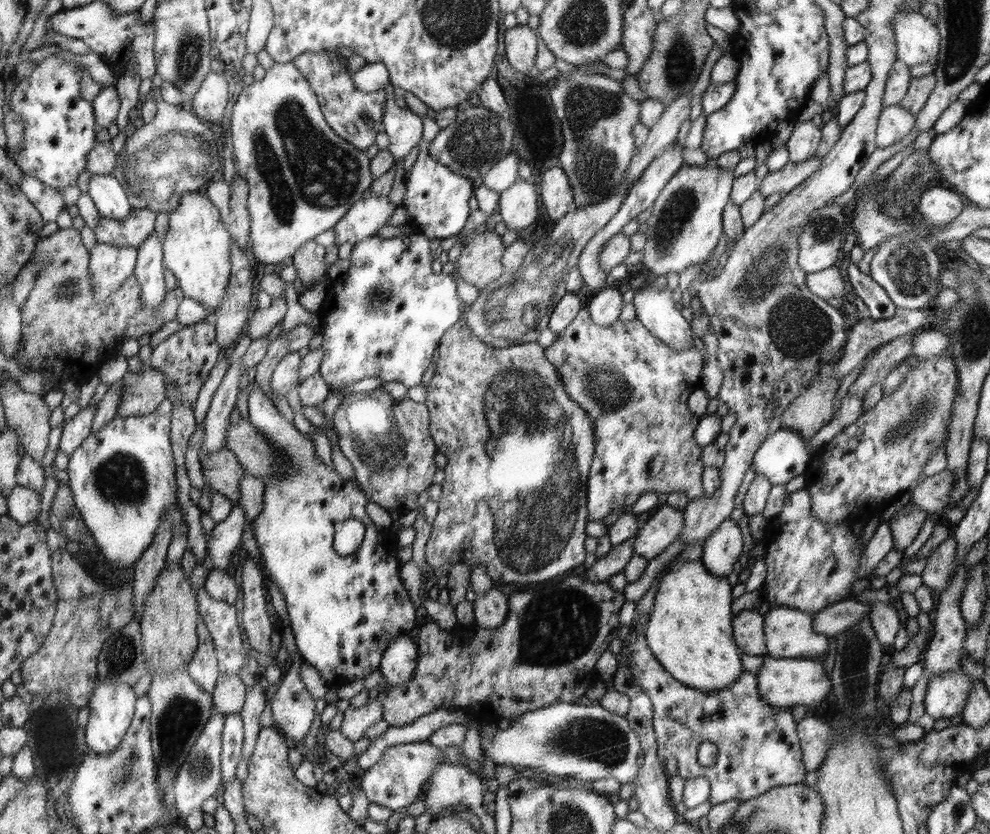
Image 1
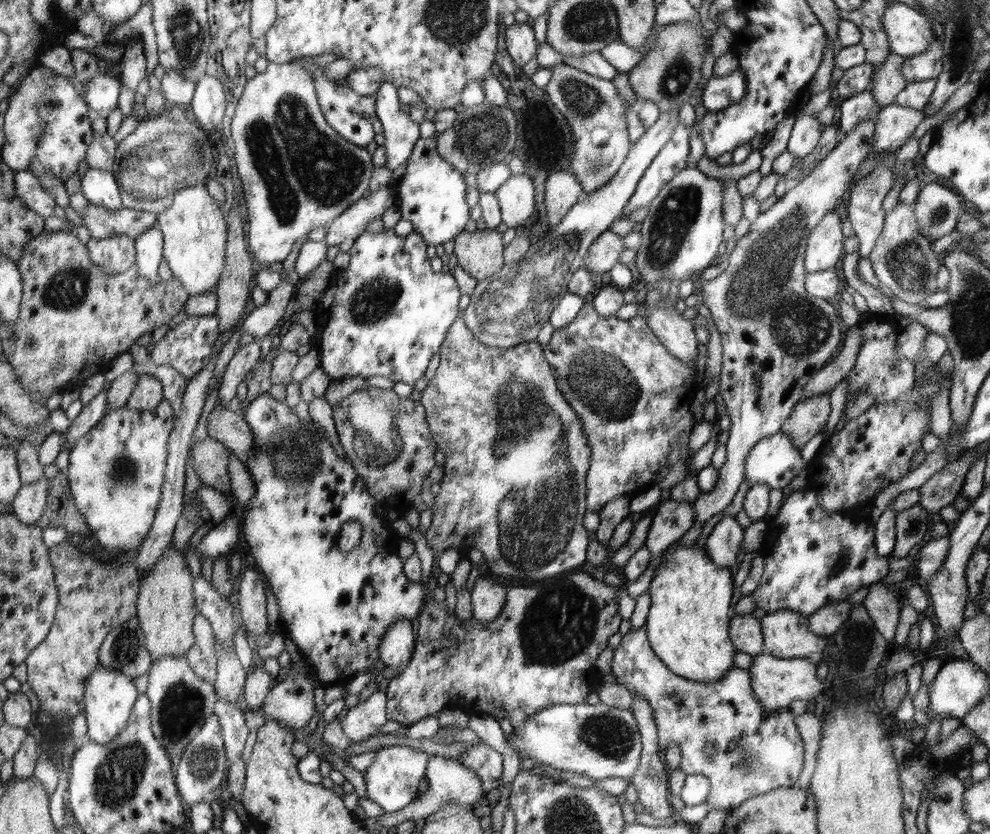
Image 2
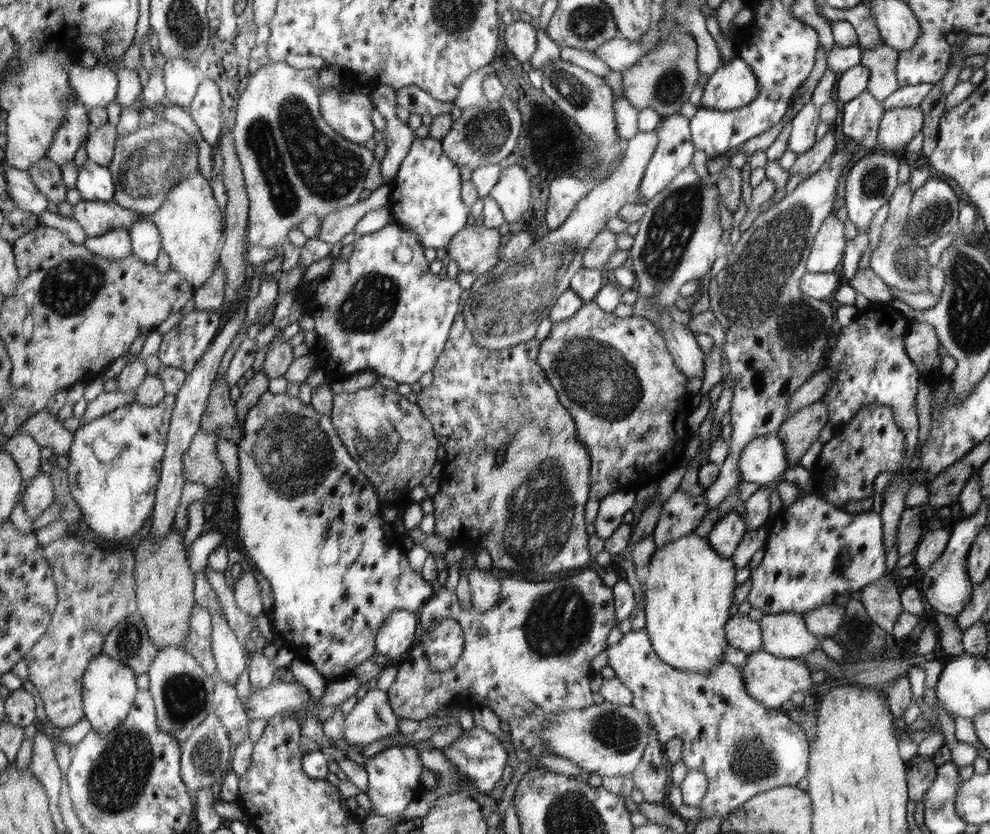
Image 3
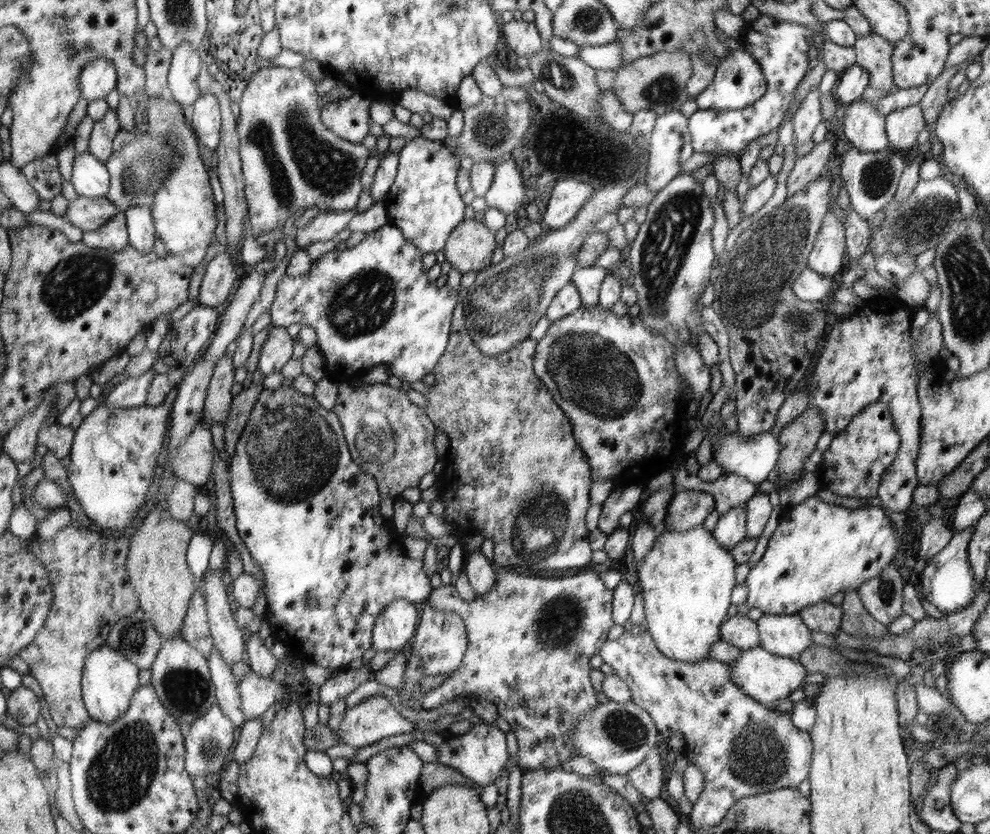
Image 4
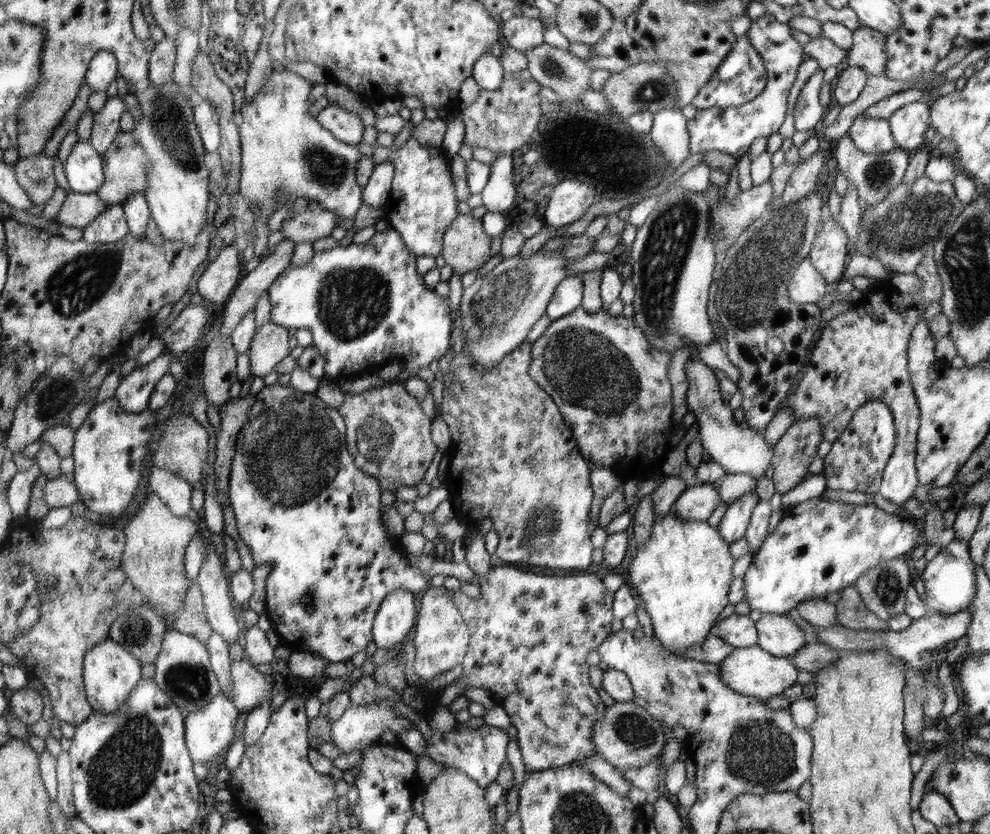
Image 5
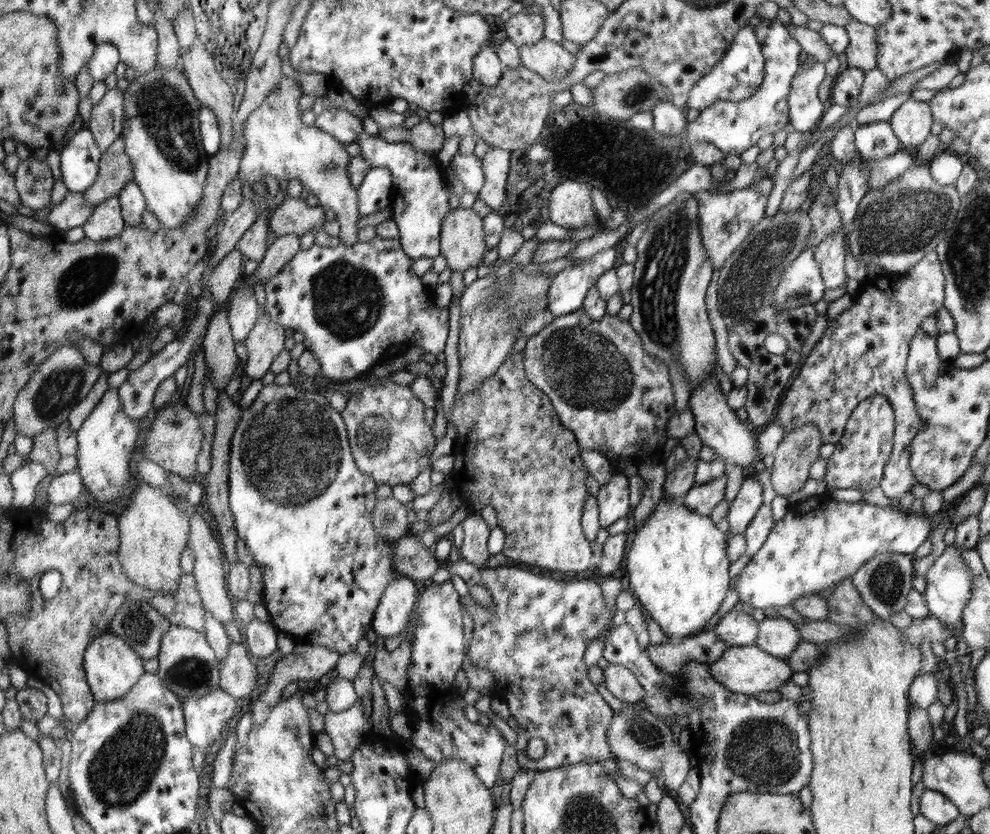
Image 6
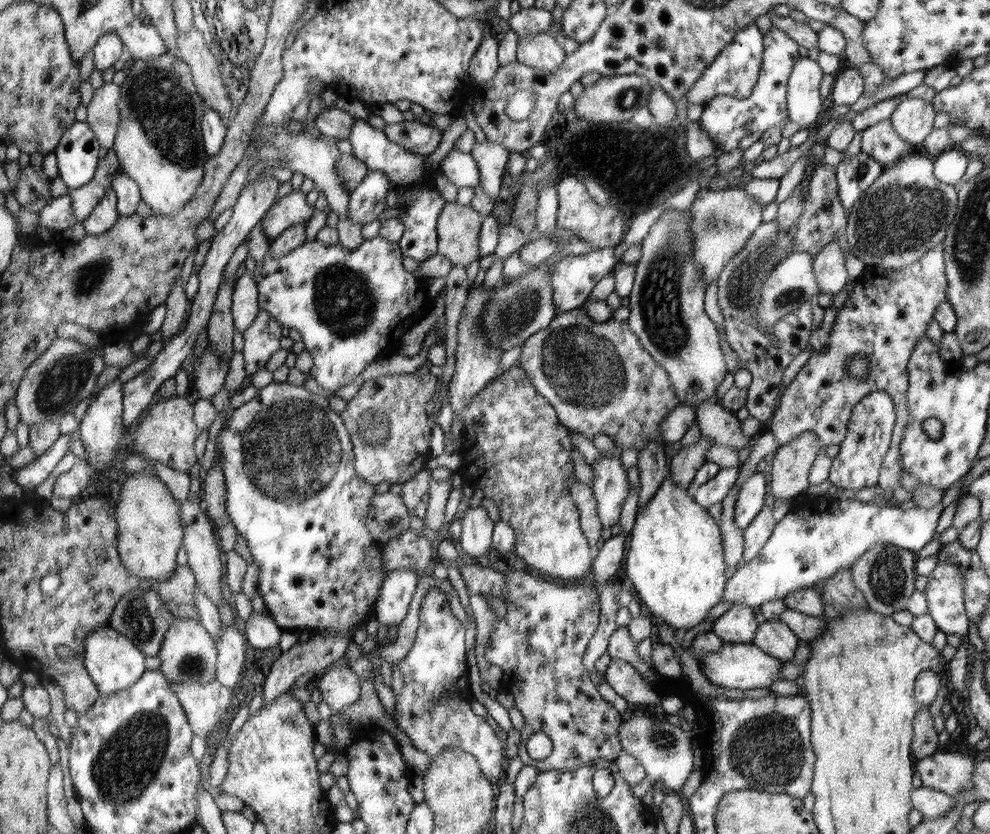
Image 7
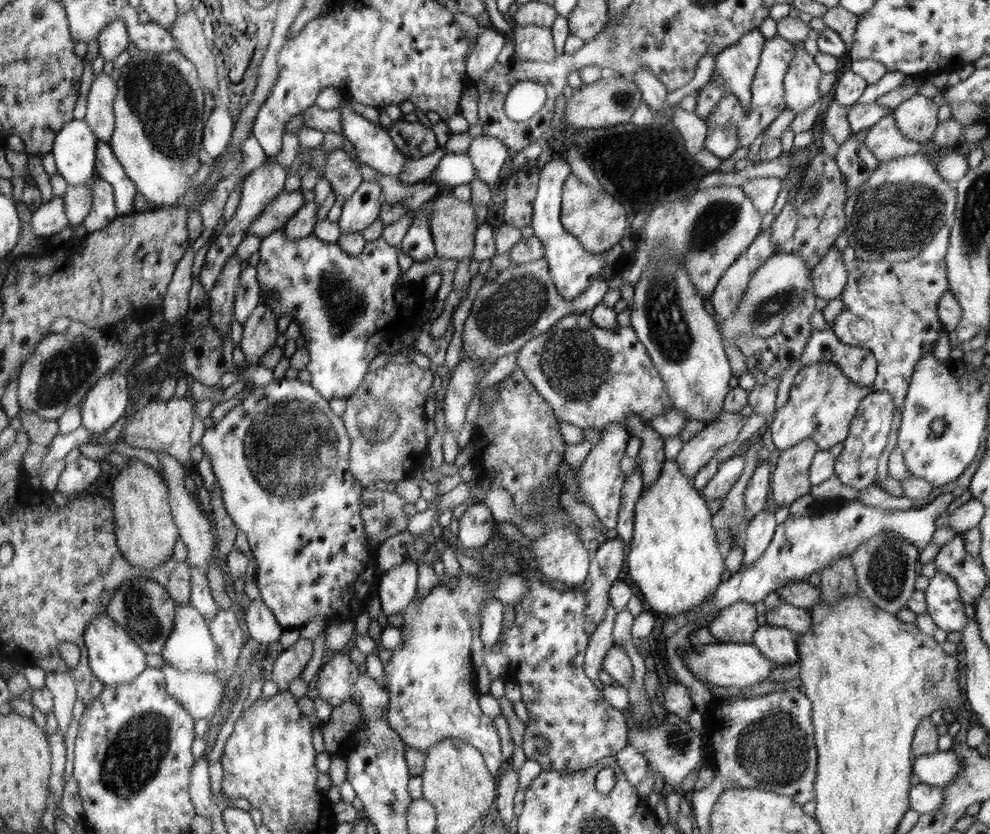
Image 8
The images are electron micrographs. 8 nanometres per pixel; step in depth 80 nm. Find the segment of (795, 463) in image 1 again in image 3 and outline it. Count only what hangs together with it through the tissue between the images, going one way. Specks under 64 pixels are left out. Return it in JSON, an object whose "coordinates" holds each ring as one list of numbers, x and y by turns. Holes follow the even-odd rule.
{"coordinates":[[777,434,760,436,749,442,739,460,742,481,756,482,762,487,782,481,790,467,785,444]]}

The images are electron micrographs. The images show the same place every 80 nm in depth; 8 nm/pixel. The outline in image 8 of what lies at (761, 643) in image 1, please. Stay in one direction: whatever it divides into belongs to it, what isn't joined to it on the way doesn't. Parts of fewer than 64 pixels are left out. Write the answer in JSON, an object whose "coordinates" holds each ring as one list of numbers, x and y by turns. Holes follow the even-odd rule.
{"coordinates":[[738,601,720,612,708,624,707,629,722,643,750,643,759,627,754,605]]}

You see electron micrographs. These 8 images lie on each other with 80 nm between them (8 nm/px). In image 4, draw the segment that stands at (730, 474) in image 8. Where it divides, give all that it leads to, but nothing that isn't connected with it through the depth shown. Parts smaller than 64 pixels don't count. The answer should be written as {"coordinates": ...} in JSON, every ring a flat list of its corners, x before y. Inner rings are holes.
{"coordinates":[[683,488,673,494,667,509,662,527,683,532,703,527,706,518,715,510,715,500,711,494]]}

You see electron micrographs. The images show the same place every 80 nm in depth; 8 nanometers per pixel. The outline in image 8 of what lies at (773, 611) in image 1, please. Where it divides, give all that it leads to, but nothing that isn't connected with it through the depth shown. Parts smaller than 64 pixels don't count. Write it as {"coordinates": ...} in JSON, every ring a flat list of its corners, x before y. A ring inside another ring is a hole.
{"coordinates":[[759,626,751,643,774,665,787,665,799,658,798,636,787,628]]}

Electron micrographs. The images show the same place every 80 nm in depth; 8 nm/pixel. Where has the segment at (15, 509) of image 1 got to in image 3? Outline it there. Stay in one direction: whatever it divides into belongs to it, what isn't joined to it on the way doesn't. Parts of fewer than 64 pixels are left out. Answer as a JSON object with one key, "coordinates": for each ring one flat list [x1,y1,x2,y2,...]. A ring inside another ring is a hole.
{"coordinates":[[41,472,36,478,28,482,19,502,24,507,28,518,34,521,50,506,54,500,54,489,51,476]]}

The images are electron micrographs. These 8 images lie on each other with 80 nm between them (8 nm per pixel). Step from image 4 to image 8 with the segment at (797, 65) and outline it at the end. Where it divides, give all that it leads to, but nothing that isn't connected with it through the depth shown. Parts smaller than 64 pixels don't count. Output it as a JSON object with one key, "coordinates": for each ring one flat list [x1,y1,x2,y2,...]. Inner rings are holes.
{"coordinates":[[776,35,770,40,766,39,764,43,760,62,757,66,753,83,751,84,751,101,749,104,749,110,745,109,745,106,732,95,724,95,717,104,717,107,710,113,707,118,708,126,737,126,737,141,739,146,750,146,758,138,758,135,767,126,772,124,782,111,787,108,784,100,784,79,794,56,795,45,788,42,788,40,782,38,782,36]]}

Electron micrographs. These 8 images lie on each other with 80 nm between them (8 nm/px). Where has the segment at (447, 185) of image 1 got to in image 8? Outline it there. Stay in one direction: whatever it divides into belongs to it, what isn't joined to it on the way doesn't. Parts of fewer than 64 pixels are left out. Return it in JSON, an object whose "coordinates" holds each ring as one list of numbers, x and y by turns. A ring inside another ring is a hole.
{"coordinates":[[341,99,338,108,344,123,343,135,352,142,358,160,380,174,398,176,409,158,400,152,386,128,353,112,345,100,348,99],[434,198,425,202,417,211,412,213,413,217,400,242,400,250,411,257,414,262,428,262,436,258,434,240,432,240,431,228,431,206,435,203]]}

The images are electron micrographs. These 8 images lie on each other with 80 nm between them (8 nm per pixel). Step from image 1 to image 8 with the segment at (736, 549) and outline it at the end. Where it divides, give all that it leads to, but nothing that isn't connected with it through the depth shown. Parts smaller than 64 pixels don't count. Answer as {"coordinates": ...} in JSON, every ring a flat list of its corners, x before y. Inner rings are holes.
{"coordinates":[[773,458,761,460,744,491,744,504,746,506,746,521,752,521,756,515,764,511,766,500,771,492,770,466]]}

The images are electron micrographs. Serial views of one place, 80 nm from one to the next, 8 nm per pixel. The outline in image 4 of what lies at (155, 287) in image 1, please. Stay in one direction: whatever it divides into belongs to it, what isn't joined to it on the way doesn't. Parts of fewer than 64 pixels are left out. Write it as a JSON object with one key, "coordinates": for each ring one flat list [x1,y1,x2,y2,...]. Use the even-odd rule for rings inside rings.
{"coordinates":[[133,206,123,212,128,226,129,245,140,252,150,253,154,249,156,232,147,206]]}

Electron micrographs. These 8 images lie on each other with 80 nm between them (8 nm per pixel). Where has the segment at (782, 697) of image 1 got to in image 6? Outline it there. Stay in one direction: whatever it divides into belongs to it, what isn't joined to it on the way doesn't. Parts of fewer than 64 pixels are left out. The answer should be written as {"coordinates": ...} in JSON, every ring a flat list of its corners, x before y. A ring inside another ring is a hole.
{"coordinates":[[758,645,729,646,720,658,708,663,708,666,712,676,720,684,732,692,747,694,751,697,755,697,760,692,778,690,785,682,791,680,794,673,787,660,768,654]]}

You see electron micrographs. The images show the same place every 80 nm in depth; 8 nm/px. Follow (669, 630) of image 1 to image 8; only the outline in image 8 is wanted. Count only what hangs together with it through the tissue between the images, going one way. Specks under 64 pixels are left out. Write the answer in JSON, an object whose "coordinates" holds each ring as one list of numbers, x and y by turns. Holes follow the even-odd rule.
{"coordinates":[[666,459,663,462,660,476,654,484,644,488,641,497,634,506,633,537,629,551,626,554,628,572,634,584,638,586,642,598,648,602,650,610,658,616,678,616,693,612,703,605,703,602,716,592,723,581,725,557,716,542,716,529,712,524,712,513,707,508,707,502,701,491,696,490,690,481,678,468,677,462]]}

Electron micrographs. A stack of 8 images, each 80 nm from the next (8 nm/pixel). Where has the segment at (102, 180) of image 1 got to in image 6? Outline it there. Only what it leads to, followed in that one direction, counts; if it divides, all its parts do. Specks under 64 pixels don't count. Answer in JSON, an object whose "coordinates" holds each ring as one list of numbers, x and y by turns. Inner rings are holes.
{"coordinates":[[79,129,74,137,58,148,61,162,61,181,69,191,80,193,96,182,103,152,97,145,93,131]]}

